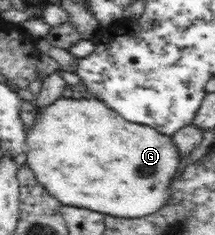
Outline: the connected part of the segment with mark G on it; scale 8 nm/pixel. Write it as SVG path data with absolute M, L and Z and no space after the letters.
M60 98L38 112L34 127L27 133L27 162L35 178L62 205L84 207L116 217L144 217L162 209L171 195L171 183L180 165L181 154L172 137L149 126L130 123L96 98Z

